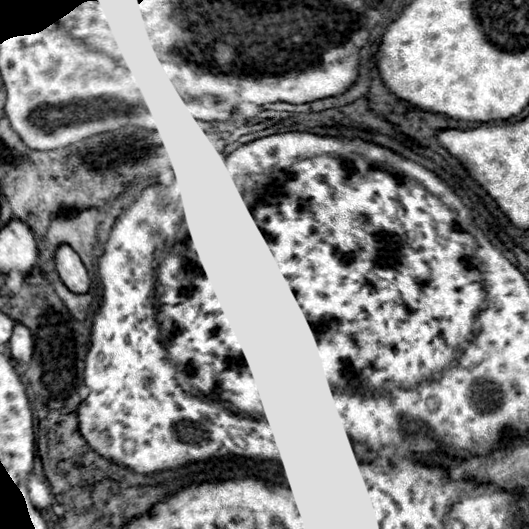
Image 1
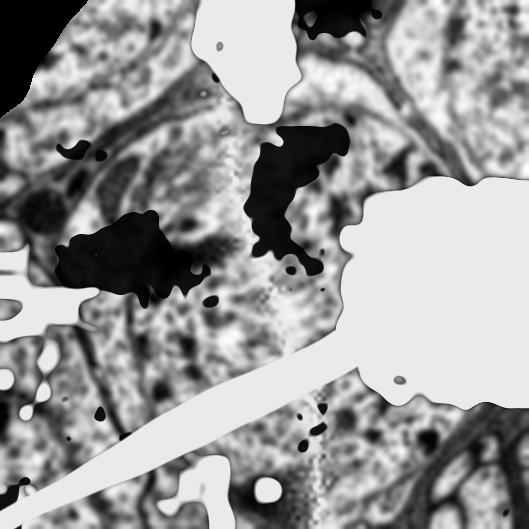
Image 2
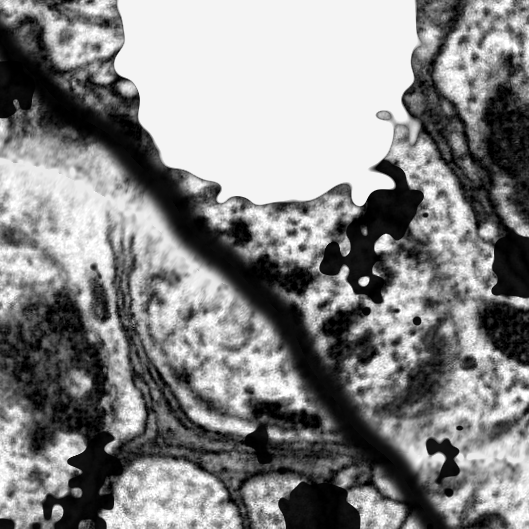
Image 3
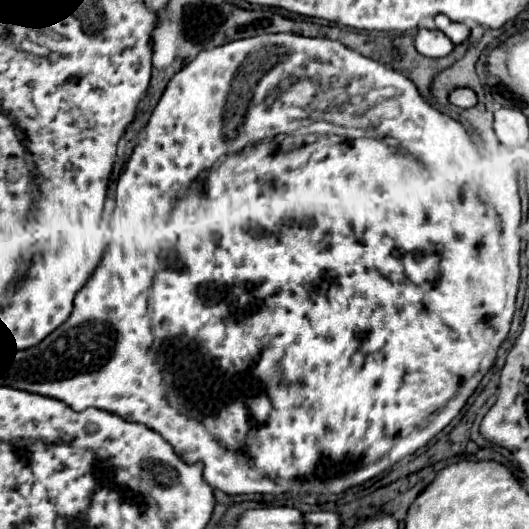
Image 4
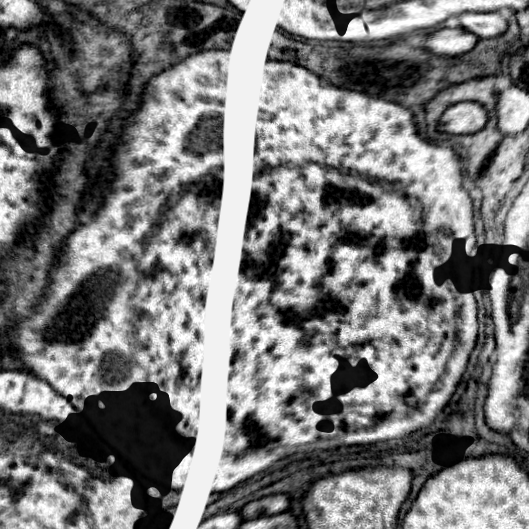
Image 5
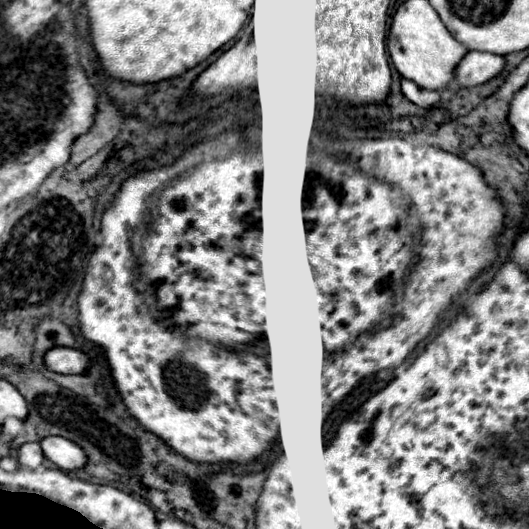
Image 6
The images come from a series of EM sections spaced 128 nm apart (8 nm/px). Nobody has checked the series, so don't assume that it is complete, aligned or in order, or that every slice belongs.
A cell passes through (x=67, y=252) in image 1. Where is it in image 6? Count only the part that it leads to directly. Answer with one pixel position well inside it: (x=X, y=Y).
(x=65, y=360)

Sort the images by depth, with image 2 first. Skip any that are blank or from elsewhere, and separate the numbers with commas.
2, 4, 3, 5, 1, 6

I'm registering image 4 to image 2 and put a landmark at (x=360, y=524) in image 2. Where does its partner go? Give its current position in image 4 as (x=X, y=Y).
(x=207, y=467)

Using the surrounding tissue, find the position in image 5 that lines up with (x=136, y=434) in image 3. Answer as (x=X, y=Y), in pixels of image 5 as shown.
(x=498, y=446)

